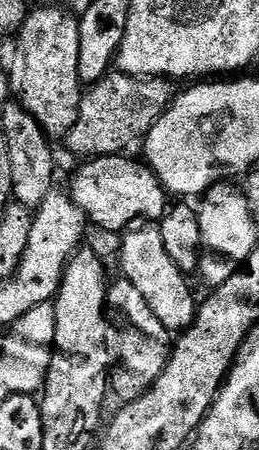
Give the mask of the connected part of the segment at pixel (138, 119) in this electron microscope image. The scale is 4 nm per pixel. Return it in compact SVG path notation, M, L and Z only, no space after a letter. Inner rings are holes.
M110 72L100 82L90 85L84 91L79 108L79 116L71 128L71 132L65 135L64 145L69 145L73 154L78 154L78 159L92 160L111 156L112 154L125 154L128 146L133 146L142 141L149 133L154 124L163 116L163 112L169 109L169 103L175 97L175 90L172 90L170 83L163 78L132 78L130 74Z

